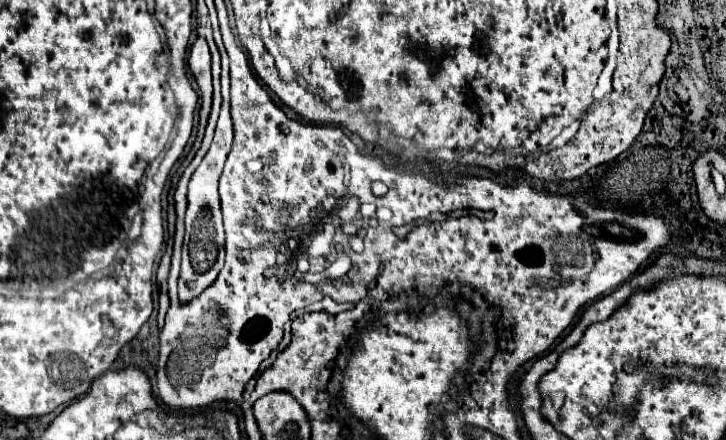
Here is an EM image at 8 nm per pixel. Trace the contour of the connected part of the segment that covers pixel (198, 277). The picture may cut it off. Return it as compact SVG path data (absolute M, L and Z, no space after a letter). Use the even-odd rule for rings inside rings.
M213 32L215 44L221 52L221 114L217 120L213 144L209 152L205 154L199 168L193 172L189 180L189 192L187 192L187 214L185 214L185 242L183 242L183 262L181 262L181 276L179 276L179 298L181 302L191 302L195 296L199 296L219 274L225 260L225 234L223 234L223 220L221 220L221 206L219 206L219 194L217 194L217 182L223 172L225 158L231 150L233 140L233 124L229 116L229 60L225 46L221 42L221 34Z

